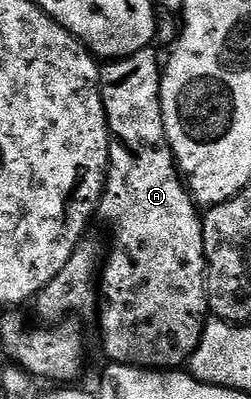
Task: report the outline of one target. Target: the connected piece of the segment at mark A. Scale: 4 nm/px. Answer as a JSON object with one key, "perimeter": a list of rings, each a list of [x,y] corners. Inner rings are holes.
{"perimeter":[[[148,47],[128,57],[108,60],[99,70],[99,95],[107,116],[111,146],[97,217],[111,228],[111,245],[109,241],[101,265],[97,314],[108,362],[175,371],[190,362],[209,317],[207,260],[203,254],[203,217],[198,213],[197,202],[180,174],[165,135],[159,102],[163,82],[161,57],[159,61],[153,50]]]}

